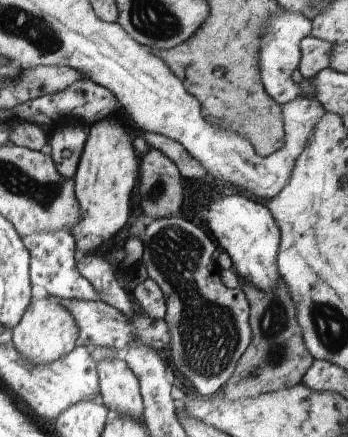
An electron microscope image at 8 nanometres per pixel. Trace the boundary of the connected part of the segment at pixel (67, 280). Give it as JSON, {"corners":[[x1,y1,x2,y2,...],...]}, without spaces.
{"corners":[[66,230,35,232,22,238,24,246,29,250,29,271,31,284,42,286,50,297,60,299,80,299,98,301,98,291,80,274,76,266,75,238]]}

